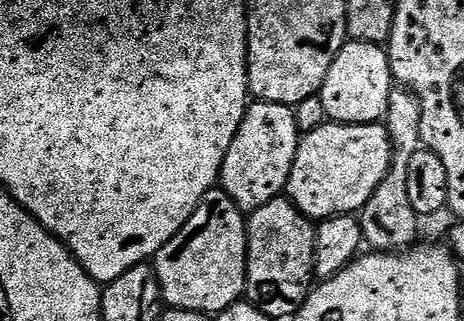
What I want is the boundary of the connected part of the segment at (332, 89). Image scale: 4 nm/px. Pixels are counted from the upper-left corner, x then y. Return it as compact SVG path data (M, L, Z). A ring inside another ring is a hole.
M348 40L343 43L341 52L337 52L317 97L325 104L330 121L341 122L344 126L363 126L367 122L379 124L384 121L392 89L391 65L386 49L377 44Z

